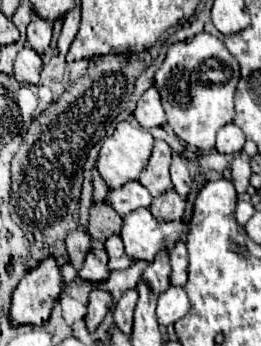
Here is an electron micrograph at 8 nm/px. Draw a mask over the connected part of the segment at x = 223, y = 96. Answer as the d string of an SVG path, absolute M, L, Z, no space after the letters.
M198 34L188 42L172 44L164 64L154 76L166 114L168 126L194 150L212 150L216 132L234 120L234 92L240 78L240 66L226 50L224 42L212 34Z

